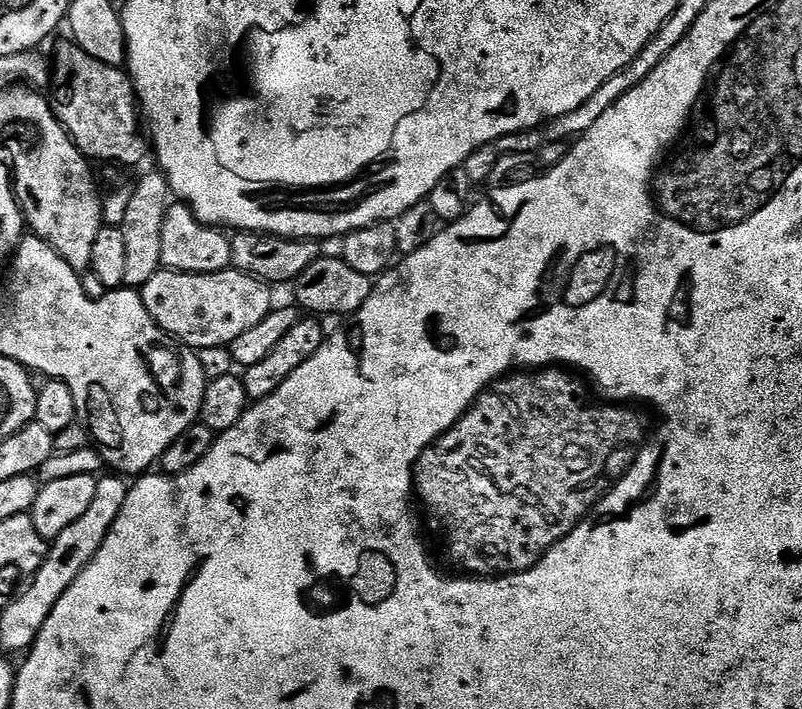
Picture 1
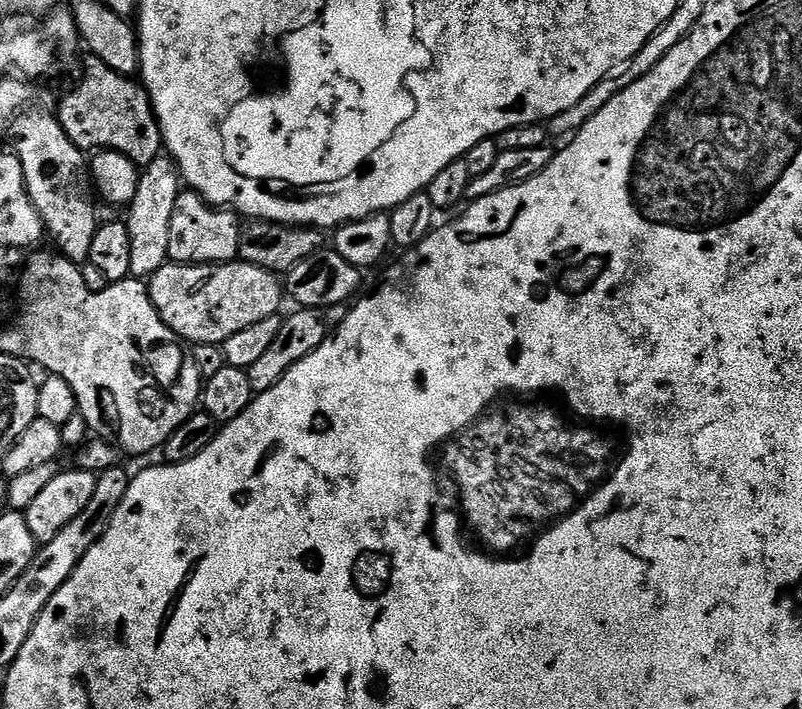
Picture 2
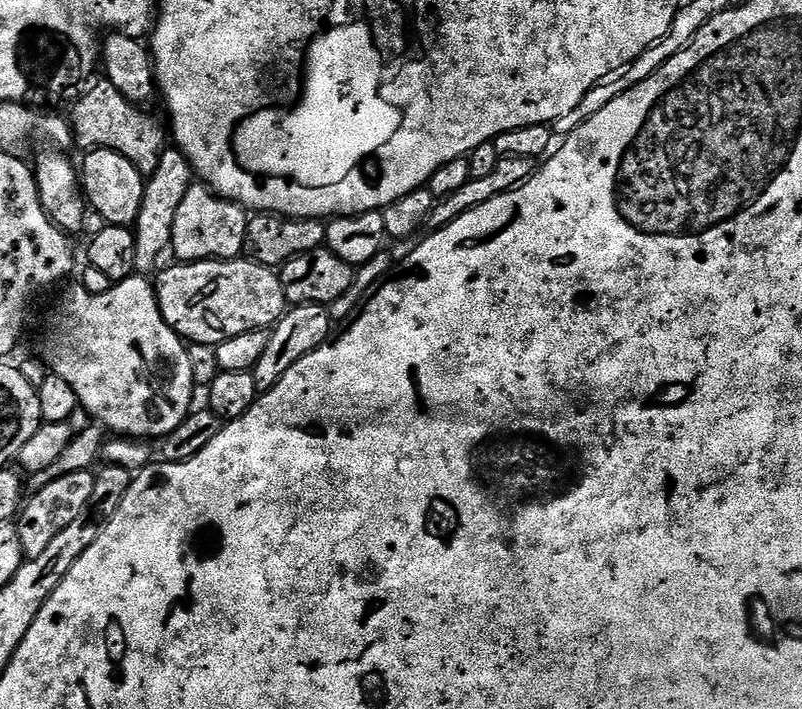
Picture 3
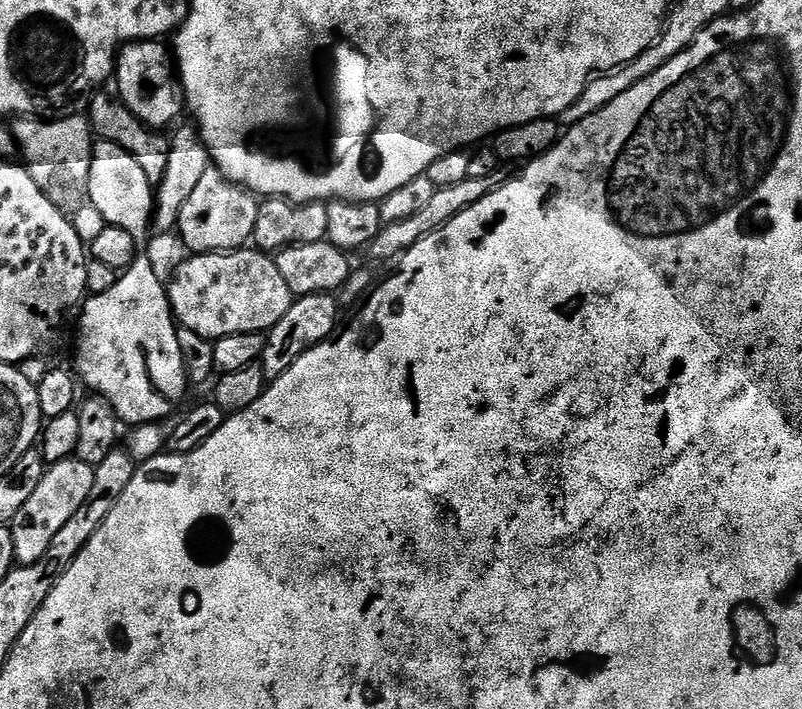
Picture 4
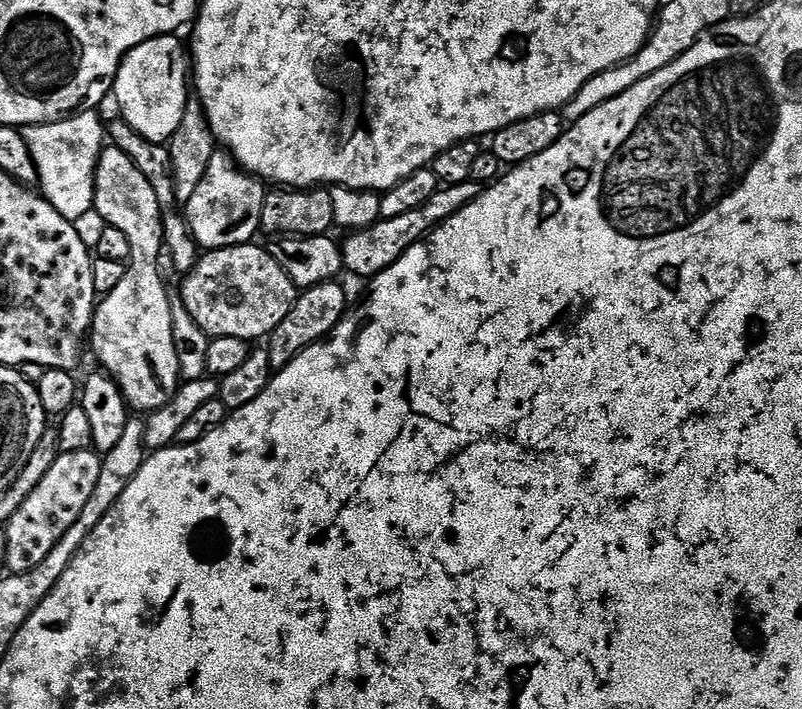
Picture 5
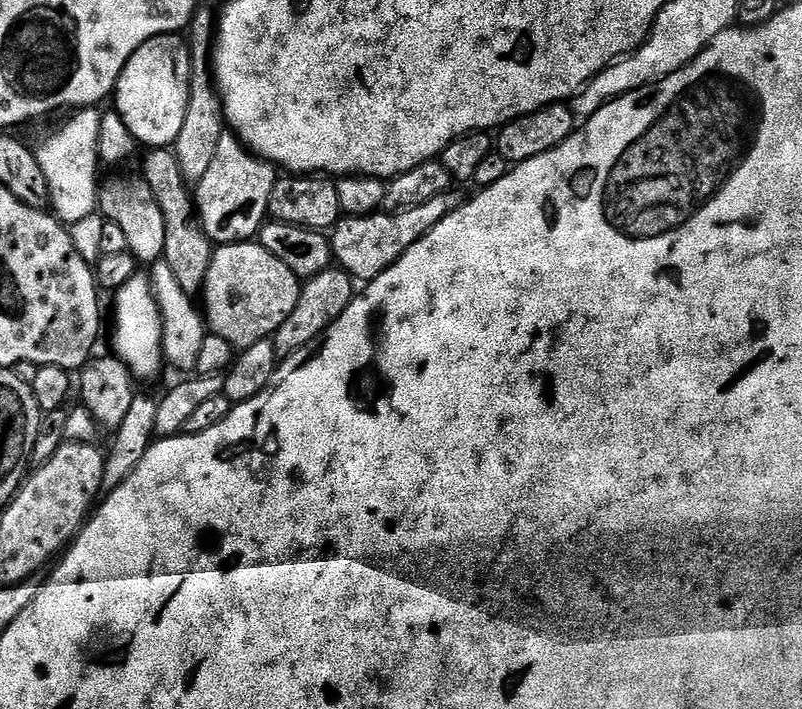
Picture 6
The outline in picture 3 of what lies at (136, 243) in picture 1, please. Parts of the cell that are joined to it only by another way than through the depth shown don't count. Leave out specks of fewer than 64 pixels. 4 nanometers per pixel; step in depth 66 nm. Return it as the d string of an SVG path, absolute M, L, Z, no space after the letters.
M165 150L160 156L156 173L147 177L142 210L138 212L138 218L134 225L136 241L138 242L137 273L148 274L148 271L159 262L160 255L171 249L174 218L178 215L178 206L182 206L182 198L186 198L186 190L190 190L193 182L192 163L184 157L184 153L179 150Z

